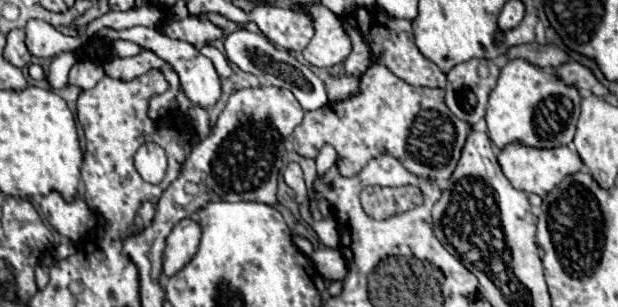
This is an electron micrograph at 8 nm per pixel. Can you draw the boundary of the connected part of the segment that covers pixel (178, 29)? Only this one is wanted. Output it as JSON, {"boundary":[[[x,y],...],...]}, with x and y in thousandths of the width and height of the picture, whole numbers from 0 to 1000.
{"boundary":[[[304,52],[301,65],[278,72],[278,78],[265,72],[262,85],[265,85],[269,117],[301,130],[301,137],[314,143],[317,156],[327,156],[337,130],[359,117],[359,98],[353,85],[346,85],[343,72],[324,72],[317,52]]]}

